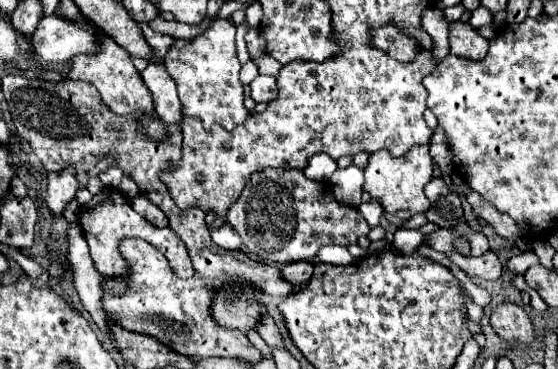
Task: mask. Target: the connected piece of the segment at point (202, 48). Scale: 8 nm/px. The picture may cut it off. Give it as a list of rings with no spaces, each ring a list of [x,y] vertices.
[[[216,20],[212,28],[192,40],[174,40],[172,48],[164,56],[164,66],[178,86],[178,96],[184,106],[184,114],[200,118],[204,128],[214,124],[224,130],[234,130],[242,124],[250,112],[244,106],[242,84],[238,80],[240,62],[236,56],[236,26],[230,20]]]

